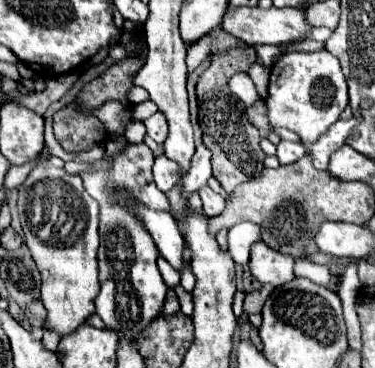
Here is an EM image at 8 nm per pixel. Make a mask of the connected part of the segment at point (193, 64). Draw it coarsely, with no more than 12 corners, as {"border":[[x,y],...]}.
{"border":[[213,34],[189,46],[187,68],[193,72],[211,54]]}

